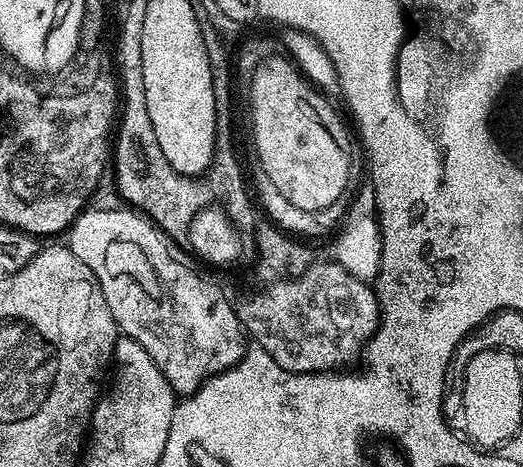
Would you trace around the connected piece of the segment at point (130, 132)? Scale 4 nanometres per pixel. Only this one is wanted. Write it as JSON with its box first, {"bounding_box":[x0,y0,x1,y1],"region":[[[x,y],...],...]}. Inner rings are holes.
{"bounding_box":[114,93,205,239],"region":[[[122,93],[122,113],[128,116],[128,125],[119,122],[124,129],[124,161],[120,161],[120,166],[114,169],[114,185],[123,200],[153,222],[156,228],[169,238],[184,239],[193,221],[201,216],[200,212],[205,208],[204,189],[196,189],[199,180],[183,177],[170,167],[166,155],[158,147],[158,135],[154,135],[150,111],[144,113],[145,109],[146,95],[140,97],[140,93]]]}

